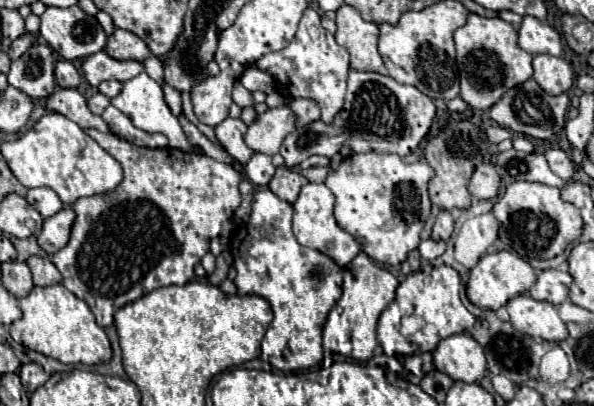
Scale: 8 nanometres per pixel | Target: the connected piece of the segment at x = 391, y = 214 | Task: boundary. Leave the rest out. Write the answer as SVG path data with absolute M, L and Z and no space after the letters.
M354 154L326 178L336 196L336 222L354 236L362 252L374 262L398 266L420 242L420 232L430 216L428 180L434 176L428 162L404 164L396 154Z

